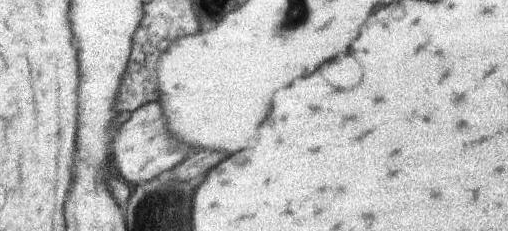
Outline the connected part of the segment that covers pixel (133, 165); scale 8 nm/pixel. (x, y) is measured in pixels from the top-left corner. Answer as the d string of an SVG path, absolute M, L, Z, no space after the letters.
M149 102L135 110L131 117L122 123L114 139L113 167L125 182L139 185L140 181L149 182L157 175L173 169L189 157L191 147L170 131L162 105L159 102Z

